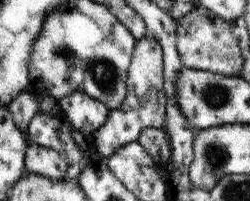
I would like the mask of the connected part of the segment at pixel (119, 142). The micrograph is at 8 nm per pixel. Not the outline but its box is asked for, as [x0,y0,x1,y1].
[93,35,166,159]

